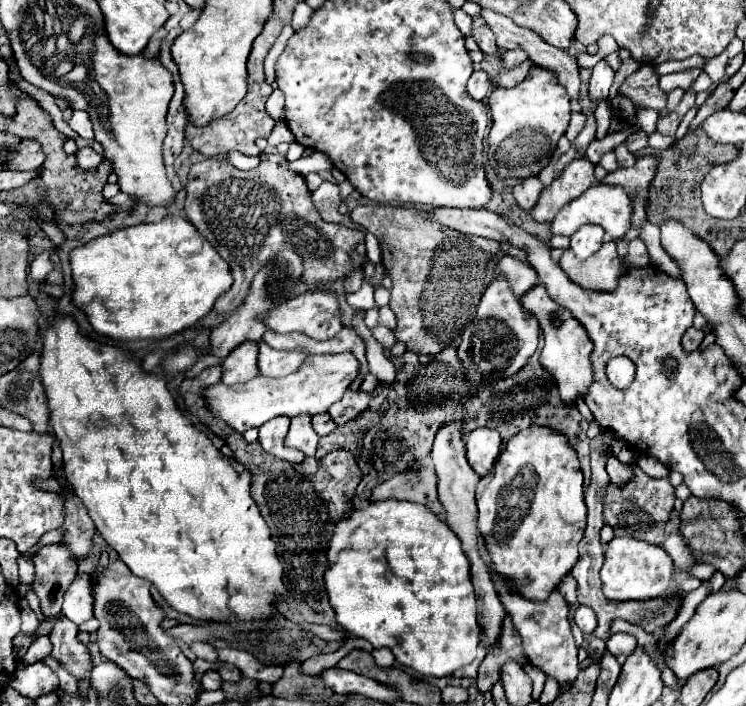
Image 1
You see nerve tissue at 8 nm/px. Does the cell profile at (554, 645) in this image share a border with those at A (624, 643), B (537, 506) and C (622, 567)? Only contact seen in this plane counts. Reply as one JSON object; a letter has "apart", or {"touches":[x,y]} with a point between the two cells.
{"A":"apart","B":{"touches":[519,593]},"C":"apart"}

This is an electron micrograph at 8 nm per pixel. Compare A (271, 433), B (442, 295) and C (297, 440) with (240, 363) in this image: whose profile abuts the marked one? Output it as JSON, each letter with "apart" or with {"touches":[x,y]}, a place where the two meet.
{"A":"apart","B":"apart","C":"apart"}

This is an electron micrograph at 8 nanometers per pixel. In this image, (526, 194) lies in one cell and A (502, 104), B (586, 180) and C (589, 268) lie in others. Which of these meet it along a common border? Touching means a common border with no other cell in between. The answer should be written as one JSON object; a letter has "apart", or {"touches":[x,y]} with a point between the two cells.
{"A":{"touches":[527,177]},"B":{"touches":[538,199]},"C":"apart"}

